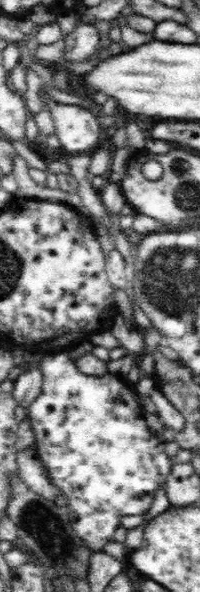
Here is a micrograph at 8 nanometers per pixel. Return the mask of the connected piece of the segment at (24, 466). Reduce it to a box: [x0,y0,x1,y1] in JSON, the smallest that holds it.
[16,447,68,506]

